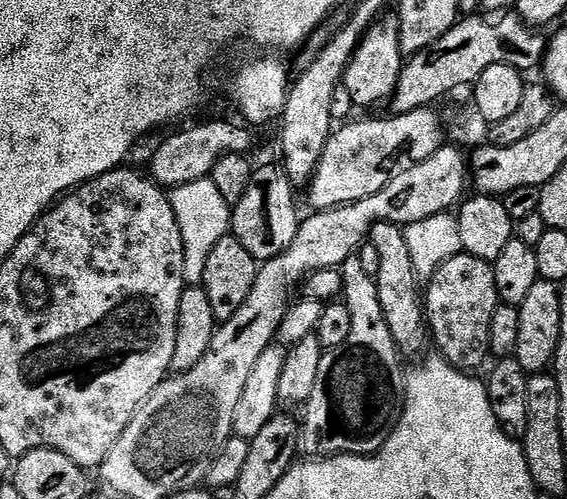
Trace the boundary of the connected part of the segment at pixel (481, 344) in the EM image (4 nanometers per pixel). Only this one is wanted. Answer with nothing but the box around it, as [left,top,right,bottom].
[425,254,501,370]

